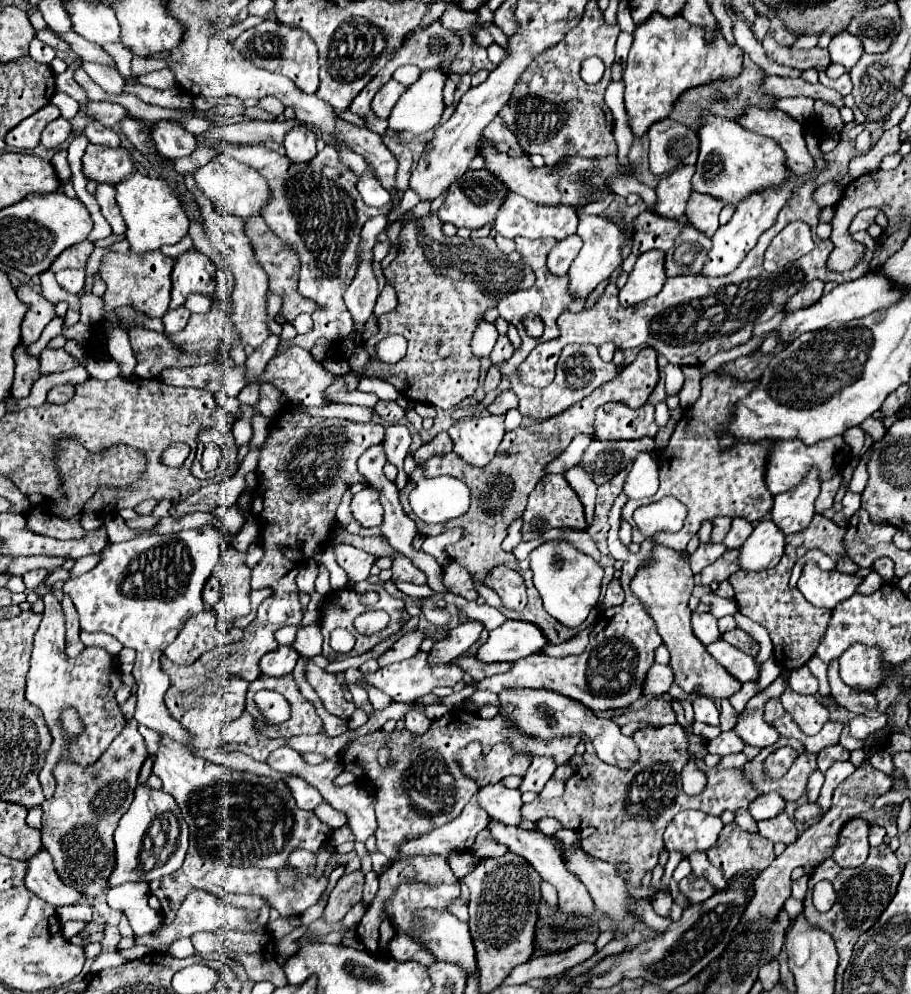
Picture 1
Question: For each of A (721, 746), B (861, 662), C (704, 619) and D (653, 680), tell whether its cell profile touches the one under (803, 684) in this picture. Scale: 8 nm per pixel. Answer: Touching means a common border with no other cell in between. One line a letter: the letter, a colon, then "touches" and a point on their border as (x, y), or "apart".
A: apart
B: apart
C: apart
D: apart

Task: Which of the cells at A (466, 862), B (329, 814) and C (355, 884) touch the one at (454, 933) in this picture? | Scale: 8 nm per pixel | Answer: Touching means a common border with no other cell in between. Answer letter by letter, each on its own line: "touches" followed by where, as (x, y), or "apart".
A: apart
B: apart
C: apart

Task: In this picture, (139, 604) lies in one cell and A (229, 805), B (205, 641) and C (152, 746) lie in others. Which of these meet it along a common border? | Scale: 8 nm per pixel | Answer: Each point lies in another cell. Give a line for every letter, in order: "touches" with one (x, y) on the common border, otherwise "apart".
A: touches (175, 741)
B: touches (181, 628)
C: touches (150, 728)

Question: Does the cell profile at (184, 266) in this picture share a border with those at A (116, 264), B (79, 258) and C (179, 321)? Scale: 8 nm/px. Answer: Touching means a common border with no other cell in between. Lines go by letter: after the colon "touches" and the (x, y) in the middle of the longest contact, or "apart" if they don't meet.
A: touches (171, 283)
B: apart
C: touches (176, 307)

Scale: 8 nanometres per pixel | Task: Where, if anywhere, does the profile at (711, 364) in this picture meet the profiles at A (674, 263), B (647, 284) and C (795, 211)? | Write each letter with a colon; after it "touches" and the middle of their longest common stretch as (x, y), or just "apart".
A: apart
B: apart
C: touches (727, 350)

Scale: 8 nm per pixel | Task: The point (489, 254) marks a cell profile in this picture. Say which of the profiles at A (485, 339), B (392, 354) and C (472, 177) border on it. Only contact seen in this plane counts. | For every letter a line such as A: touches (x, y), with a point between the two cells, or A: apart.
A: touches (471, 338)
B: touches (389, 336)
C: touches (439, 218)

